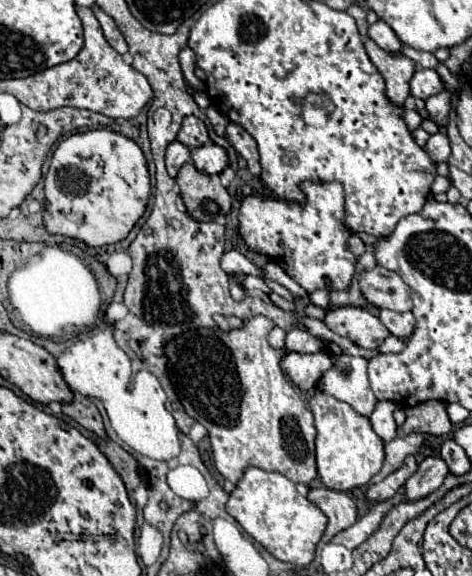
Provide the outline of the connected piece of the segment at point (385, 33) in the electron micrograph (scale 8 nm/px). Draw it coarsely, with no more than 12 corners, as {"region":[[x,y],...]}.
{"region":[[383,20],[369,26],[369,38],[387,52],[403,46]]}

